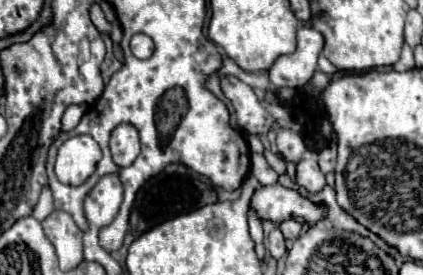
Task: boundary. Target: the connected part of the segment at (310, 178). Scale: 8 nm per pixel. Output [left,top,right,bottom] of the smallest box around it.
[296,153,326,195]

